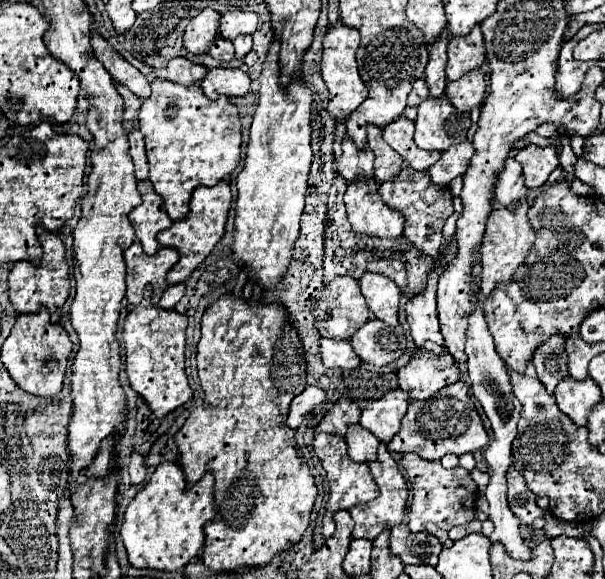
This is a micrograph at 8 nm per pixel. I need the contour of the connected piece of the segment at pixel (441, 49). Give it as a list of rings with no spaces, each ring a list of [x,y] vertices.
[[[446,32],[430,48],[430,62],[426,66],[426,78],[424,78],[424,82],[428,84],[432,98],[444,96],[444,90],[446,90],[444,70],[446,70],[446,62],[448,62],[448,56],[446,56],[448,40],[450,40],[450,34]]]

